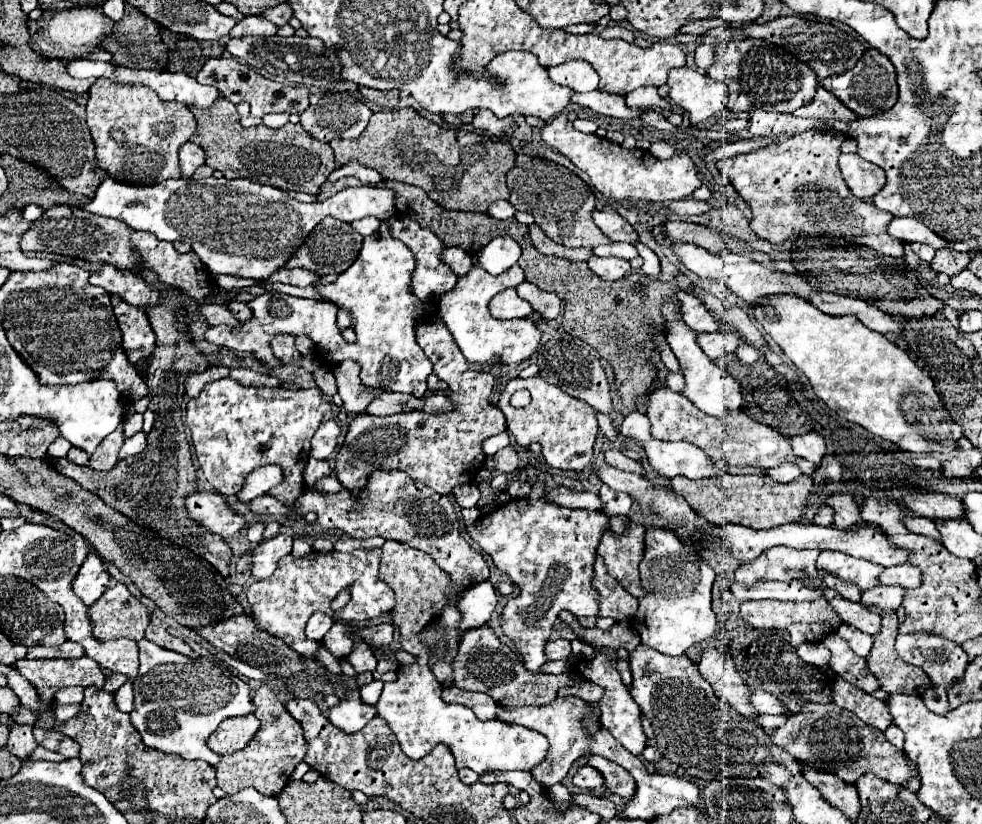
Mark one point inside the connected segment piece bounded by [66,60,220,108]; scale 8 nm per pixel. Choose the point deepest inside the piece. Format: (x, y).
(177, 86)

